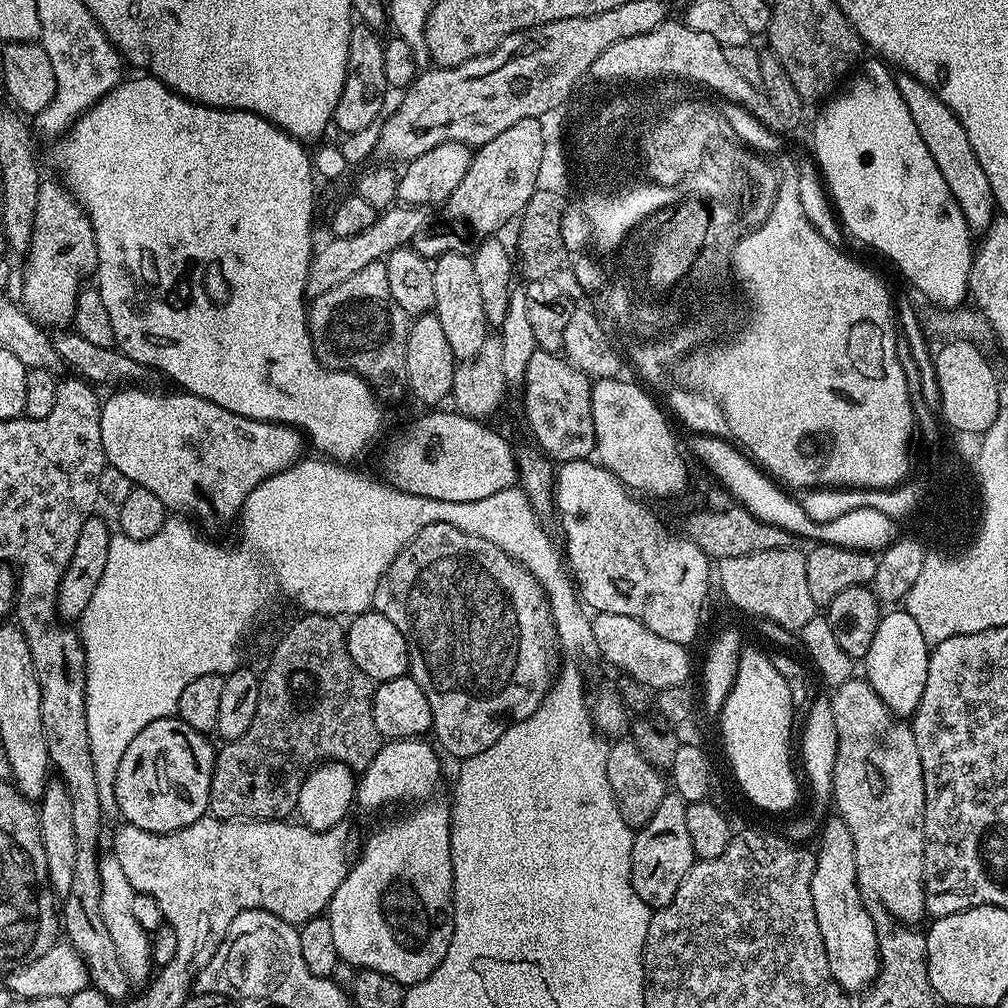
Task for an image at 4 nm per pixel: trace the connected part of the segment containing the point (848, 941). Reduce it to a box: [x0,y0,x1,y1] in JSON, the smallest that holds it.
[810,814,880,994]

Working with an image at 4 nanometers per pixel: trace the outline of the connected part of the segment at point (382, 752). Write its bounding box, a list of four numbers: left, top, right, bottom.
[355,738,441,808]

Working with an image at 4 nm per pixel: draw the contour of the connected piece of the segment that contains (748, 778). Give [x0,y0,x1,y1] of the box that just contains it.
[718,646,802,814]

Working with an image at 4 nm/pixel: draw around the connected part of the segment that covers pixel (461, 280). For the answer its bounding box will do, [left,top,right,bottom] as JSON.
[432,252,490,361]

